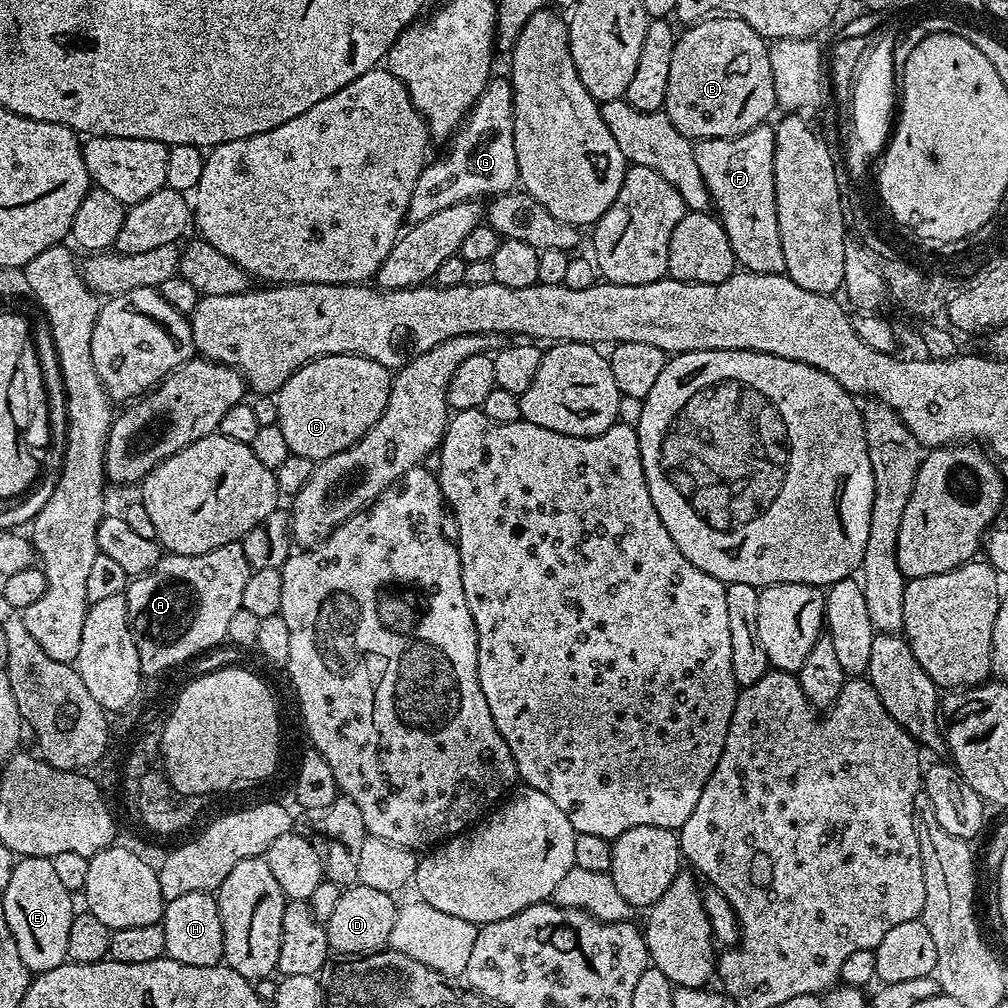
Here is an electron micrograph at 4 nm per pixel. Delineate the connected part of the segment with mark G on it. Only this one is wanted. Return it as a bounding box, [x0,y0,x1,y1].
[406,79,520,225]

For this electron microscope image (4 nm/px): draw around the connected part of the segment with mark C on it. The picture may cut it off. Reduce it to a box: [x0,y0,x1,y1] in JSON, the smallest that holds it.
[276,354,392,462]

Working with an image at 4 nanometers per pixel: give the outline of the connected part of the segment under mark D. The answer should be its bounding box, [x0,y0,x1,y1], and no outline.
[324,882,398,958]

